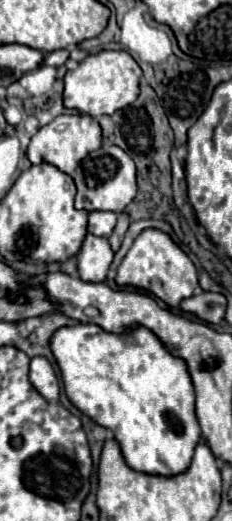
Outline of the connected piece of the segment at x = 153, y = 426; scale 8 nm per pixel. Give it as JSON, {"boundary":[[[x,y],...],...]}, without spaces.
{"boundary":[[[75,324],[55,330],[49,346],[61,370],[65,394],[71,404],[77,406],[85,416],[95,420],[99,426],[113,430],[117,442],[121,444],[121,452],[133,470],[161,476],[173,476],[187,470],[199,438],[185,434],[201,432],[195,418],[193,384],[185,362],[171,356],[151,330],[147,330],[145,326],[137,326],[127,328],[121,334],[113,334],[105,332],[97,324]]]}

